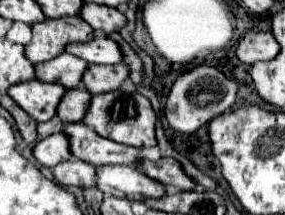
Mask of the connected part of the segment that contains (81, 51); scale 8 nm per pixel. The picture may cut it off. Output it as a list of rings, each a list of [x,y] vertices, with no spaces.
[[[98,36],[84,44],[68,44],[66,52],[86,60],[88,64],[114,65],[120,64],[124,60],[124,54],[122,54],[118,42],[114,42],[108,36]]]

